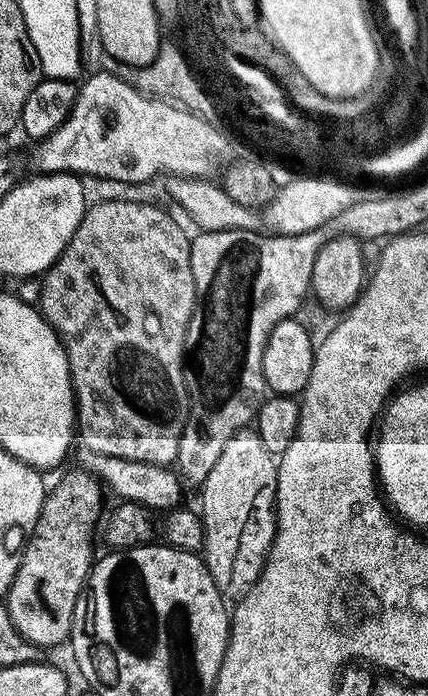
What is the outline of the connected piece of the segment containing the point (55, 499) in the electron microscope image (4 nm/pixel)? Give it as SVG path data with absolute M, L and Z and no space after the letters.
M75 471L66 473L53 488L51 485L47 489L38 522L24 542L20 565L6 597L8 613L14 626L18 626L18 634L42 650L71 637L74 606L94 563L92 535L97 535L105 511L106 492L100 481L90 472Z

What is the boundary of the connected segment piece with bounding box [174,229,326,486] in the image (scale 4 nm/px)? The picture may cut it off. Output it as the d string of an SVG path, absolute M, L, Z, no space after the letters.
M224 229L221 232L197 231L190 240L190 270L194 270L194 286L196 287L196 305L194 314L190 318L190 326L186 330L186 342L184 343L184 391L186 393L186 403L188 406L188 421L182 430L182 438L178 442L178 454L174 461L179 475L185 481L188 480L196 486L203 486L210 470L214 470L214 462L218 462L218 457L222 455L222 449L226 447L226 442L234 438L243 428L249 427L255 421L256 412L266 399L266 385L264 383L264 371L262 370L262 358L266 350L266 342L278 322L287 320L297 315L300 303L304 300L304 295L309 295L312 286L312 271L314 270L314 258L318 258L318 250L322 250L326 243L323 231L314 231L298 234L297 236L286 236L277 234L267 234L263 231L251 232L248 229Z

